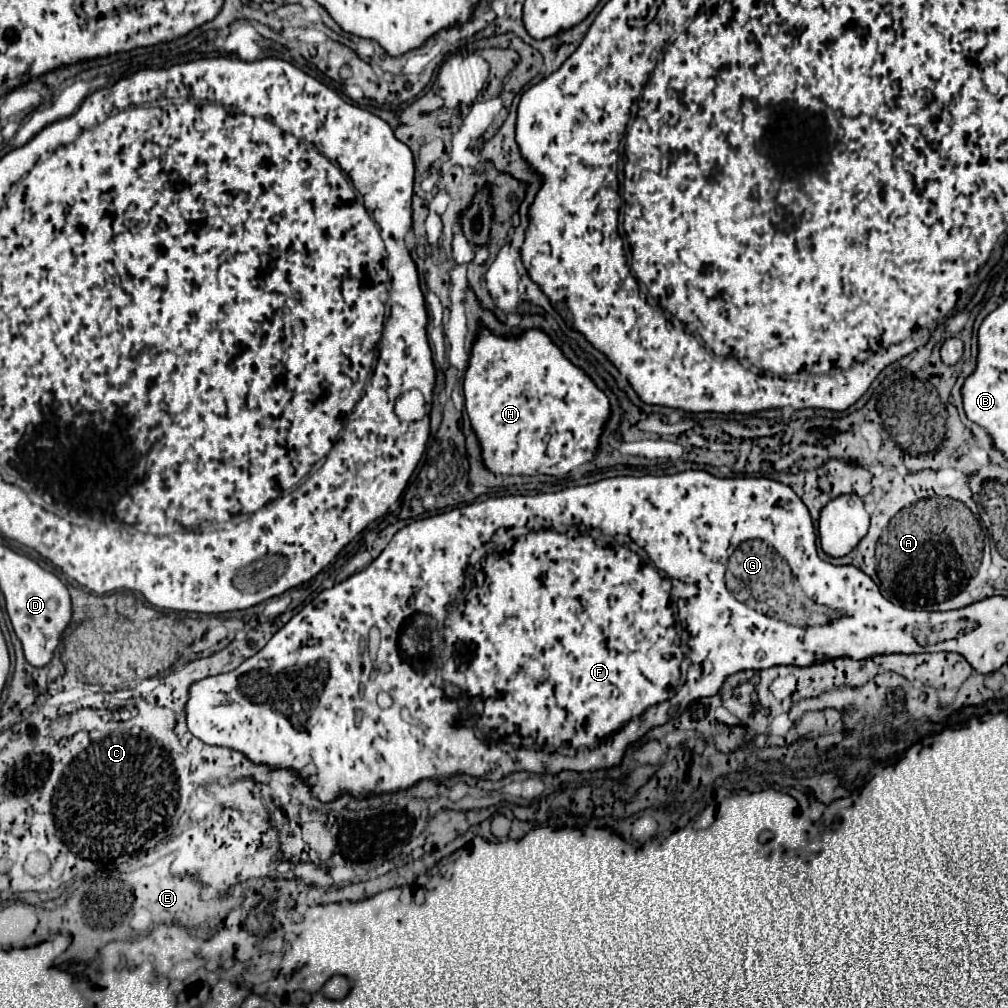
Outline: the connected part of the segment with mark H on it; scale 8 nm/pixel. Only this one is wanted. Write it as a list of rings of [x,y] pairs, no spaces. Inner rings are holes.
[[[482,330],[472,346],[464,376],[464,398],[466,412],[482,446],[484,464],[494,474],[567,476],[570,470],[592,460],[598,436],[610,416],[604,392],[580,368],[568,362],[542,330],[526,330],[520,338],[498,338],[490,330]]]

